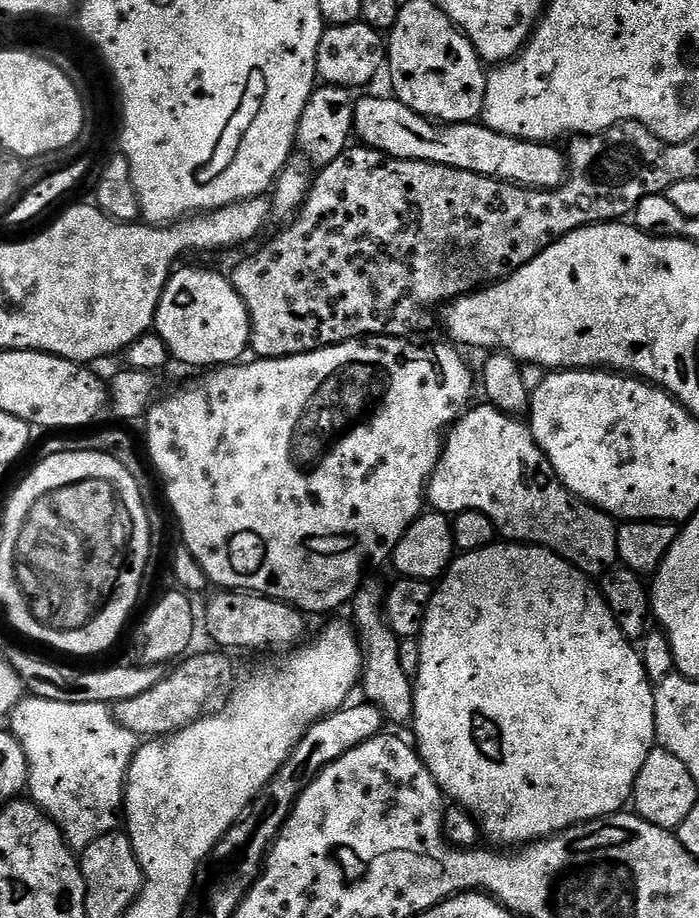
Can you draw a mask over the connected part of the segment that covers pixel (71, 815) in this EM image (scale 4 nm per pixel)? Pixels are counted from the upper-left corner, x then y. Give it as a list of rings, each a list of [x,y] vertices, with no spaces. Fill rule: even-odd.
[[[28,694],[13,706],[10,713],[11,720],[10,731],[12,737],[18,741],[26,754],[26,762],[28,763],[27,791],[30,793],[30,799],[48,819],[54,821],[59,826],[60,833],[68,841],[69,848],[82,850],[86,846],[90,846],[90,842],[94,842],[94,838],[102,838],[102,834],[117,831],[118,825],[122,820],[124,785],[128,782],[128,767],[132,765],[132,759],[138,747],[138,738],[130,730],[126,730],[126,726],[122,726],[116,721],[115,711],[106,704],[95,704],[94,702],[50,702],[46,698],[38,698]]]

